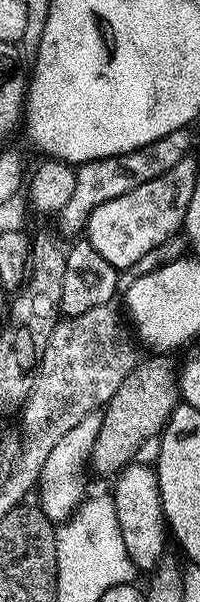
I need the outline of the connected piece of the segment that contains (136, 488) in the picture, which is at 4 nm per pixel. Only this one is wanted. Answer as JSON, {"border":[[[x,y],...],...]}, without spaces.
{"border":[[[132,462],[120,469],[114,479],[113,495],[125,550],[140,573],[151,574],[165,559],[163,551],[167,548],[167,540],[169,544],[169,529],[163,518],[159,473],[152,465],[150,468],[147,464],[139,463]]]}

